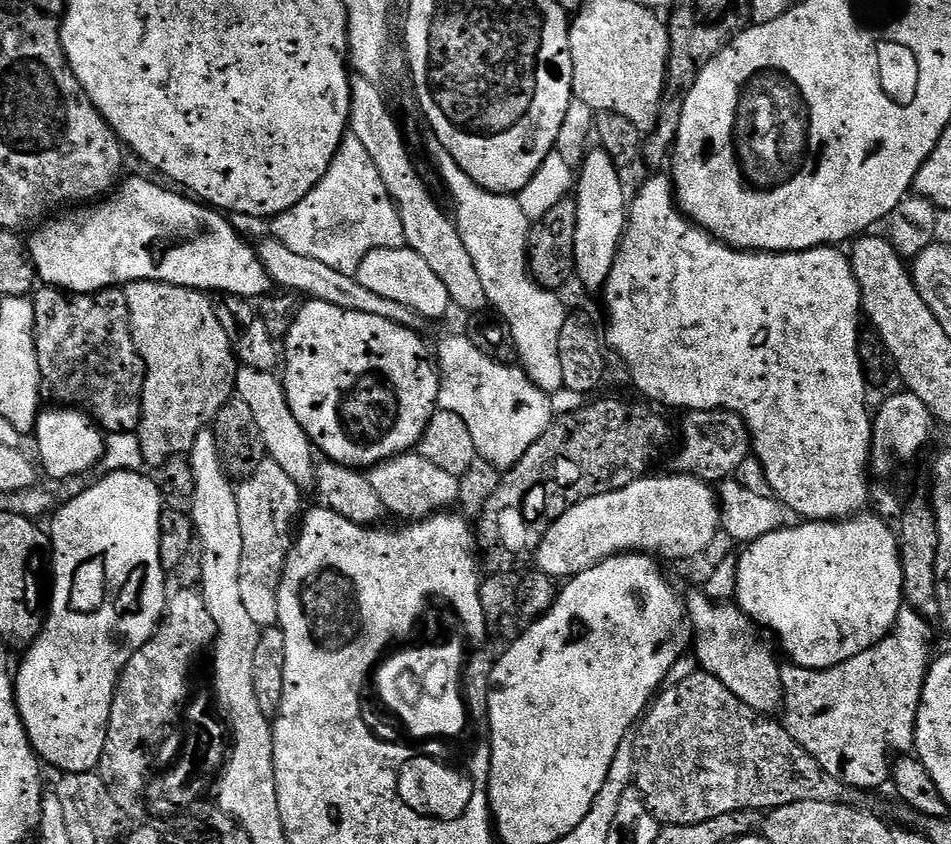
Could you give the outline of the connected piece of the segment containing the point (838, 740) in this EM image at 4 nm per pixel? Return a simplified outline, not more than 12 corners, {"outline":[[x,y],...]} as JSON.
{"outline":[[903,607],[833,668],[788,666],[782,723],[852,788],[916,743],[934,652]]}

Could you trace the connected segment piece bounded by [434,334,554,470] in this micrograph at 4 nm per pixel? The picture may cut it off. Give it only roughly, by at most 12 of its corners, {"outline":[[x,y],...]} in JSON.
{"outline":[[464,334],[434,356],[439,407],[476,455],[514,467],[552,424],[551,395]]}

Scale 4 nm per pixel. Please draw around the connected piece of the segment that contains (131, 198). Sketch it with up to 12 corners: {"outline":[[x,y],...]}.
{"outline":[[132,176],[27,237],[36,275],[91,294],[153,280],[255,297],[225,213]]}

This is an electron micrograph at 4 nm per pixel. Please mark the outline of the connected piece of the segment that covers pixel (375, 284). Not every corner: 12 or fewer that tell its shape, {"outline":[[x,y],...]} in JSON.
{"outline":[[410,247],[370,250],[356,280],[426,322],[453,307]]}

